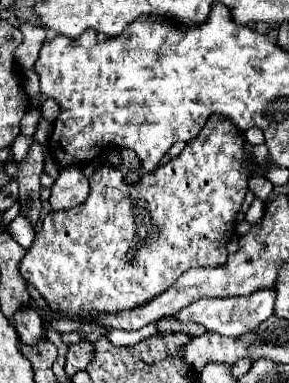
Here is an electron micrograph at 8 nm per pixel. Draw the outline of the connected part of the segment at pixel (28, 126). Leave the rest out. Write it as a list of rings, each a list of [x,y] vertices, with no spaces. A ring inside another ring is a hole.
[[[30,109],[30,111],[28,111],[24,117],[22,117],[22,123],[20,123],[22,135],[26,135],[26,137],[32,137],[32,135],[36,133],[38,121],[40,121],[40,113],[38,113],[38,109]]]

